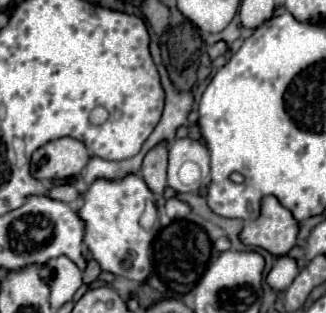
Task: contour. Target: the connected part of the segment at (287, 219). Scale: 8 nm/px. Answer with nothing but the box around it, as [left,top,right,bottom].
[240,195,298,255]

